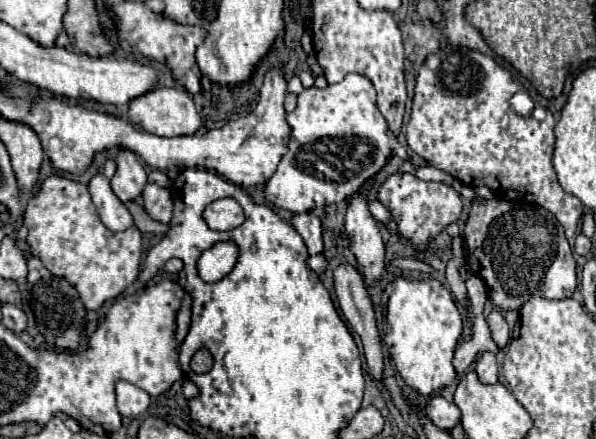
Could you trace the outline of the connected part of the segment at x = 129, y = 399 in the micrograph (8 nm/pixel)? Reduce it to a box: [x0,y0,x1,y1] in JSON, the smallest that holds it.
[115,380,149,418]

